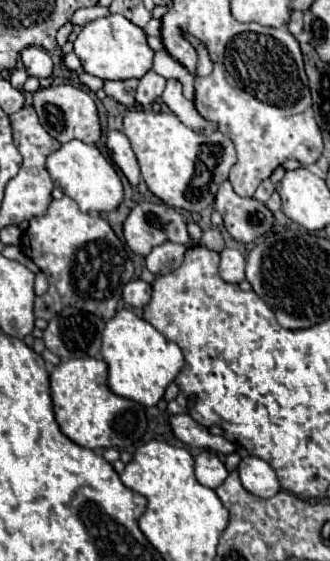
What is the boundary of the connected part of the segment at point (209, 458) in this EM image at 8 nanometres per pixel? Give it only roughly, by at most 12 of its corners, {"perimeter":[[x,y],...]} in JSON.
{"perimeter":[[214,451],[196,457],[196,479],[216,489],[228,469]]}

